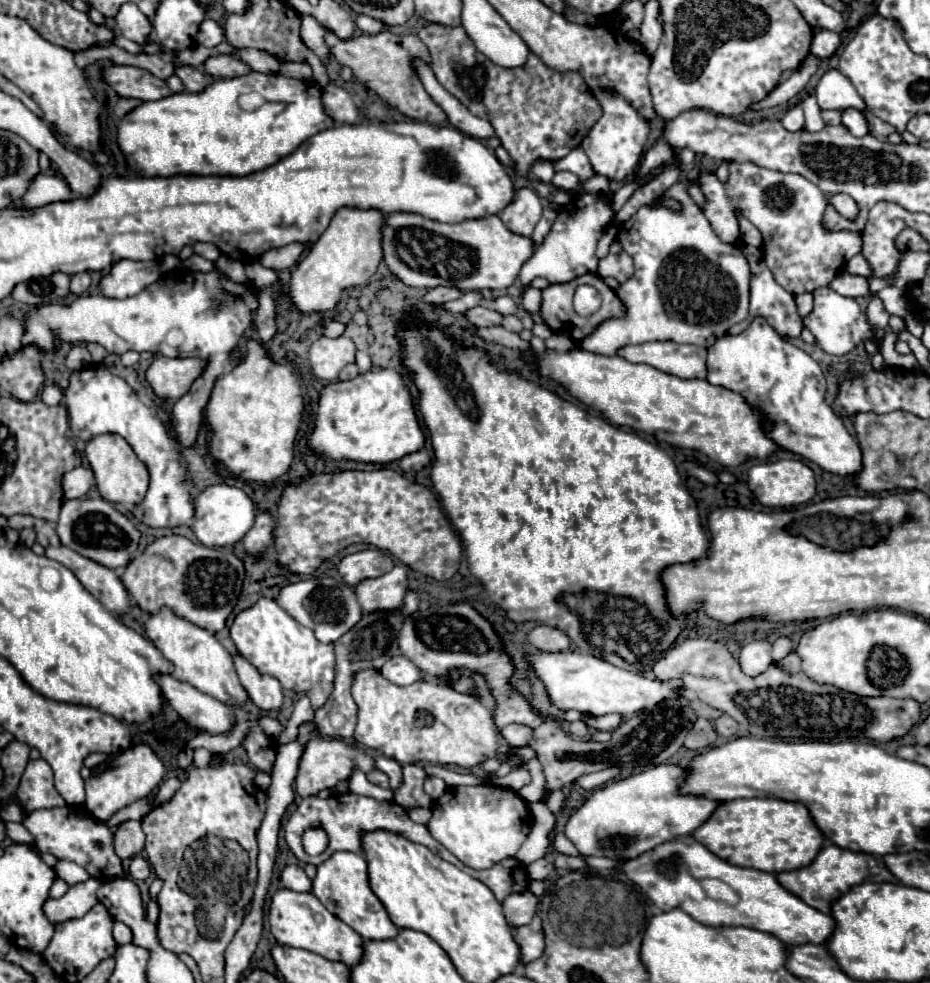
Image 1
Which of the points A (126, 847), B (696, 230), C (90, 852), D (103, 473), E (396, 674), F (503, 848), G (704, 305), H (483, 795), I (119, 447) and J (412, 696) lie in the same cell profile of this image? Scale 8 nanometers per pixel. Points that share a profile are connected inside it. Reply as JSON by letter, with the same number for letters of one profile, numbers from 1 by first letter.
{"A":1,"B":2,"C":3,"D":4,"E":5,"F":6,"G":2,"H":6,"I":4,"J":7}

